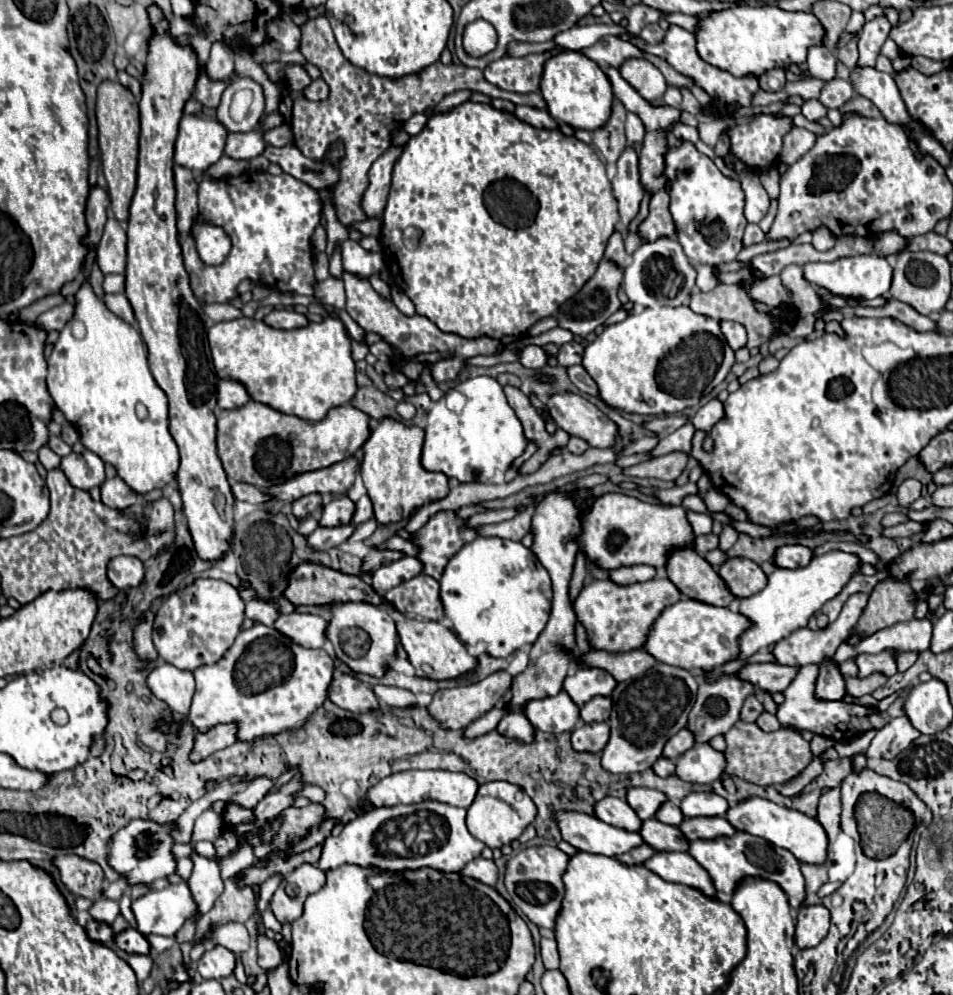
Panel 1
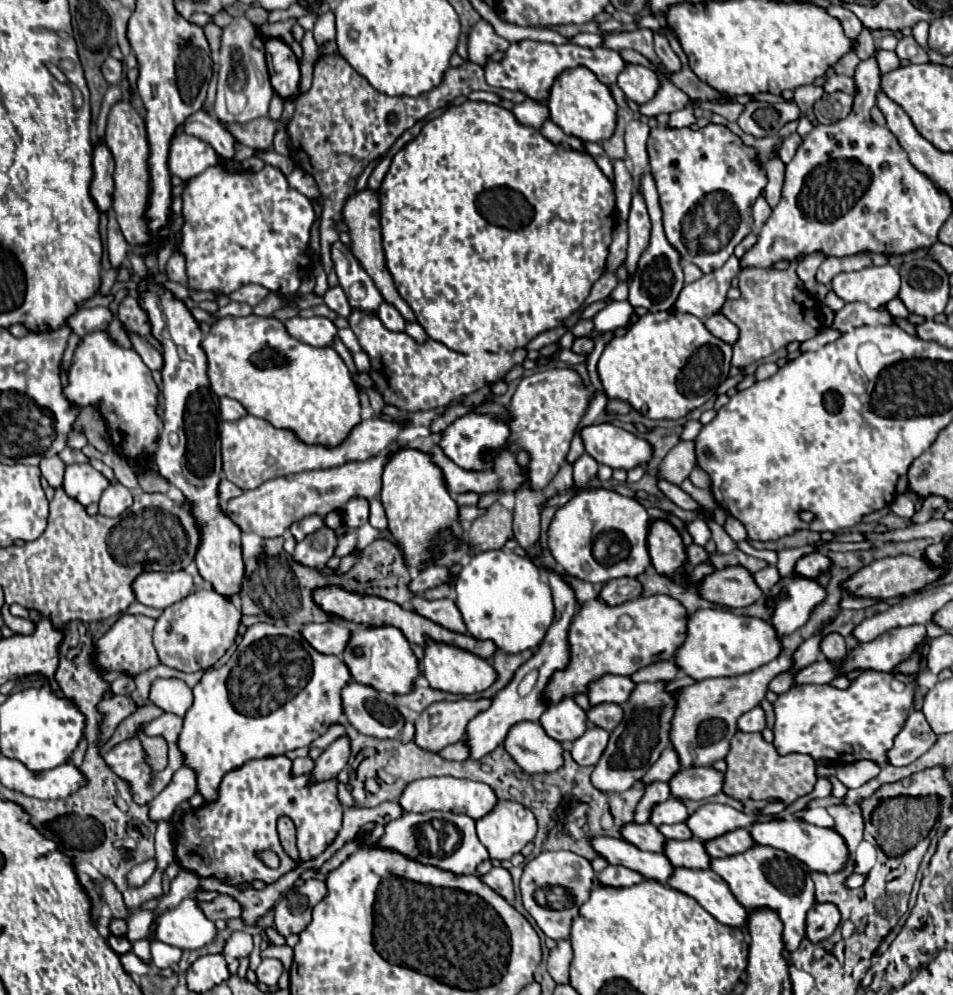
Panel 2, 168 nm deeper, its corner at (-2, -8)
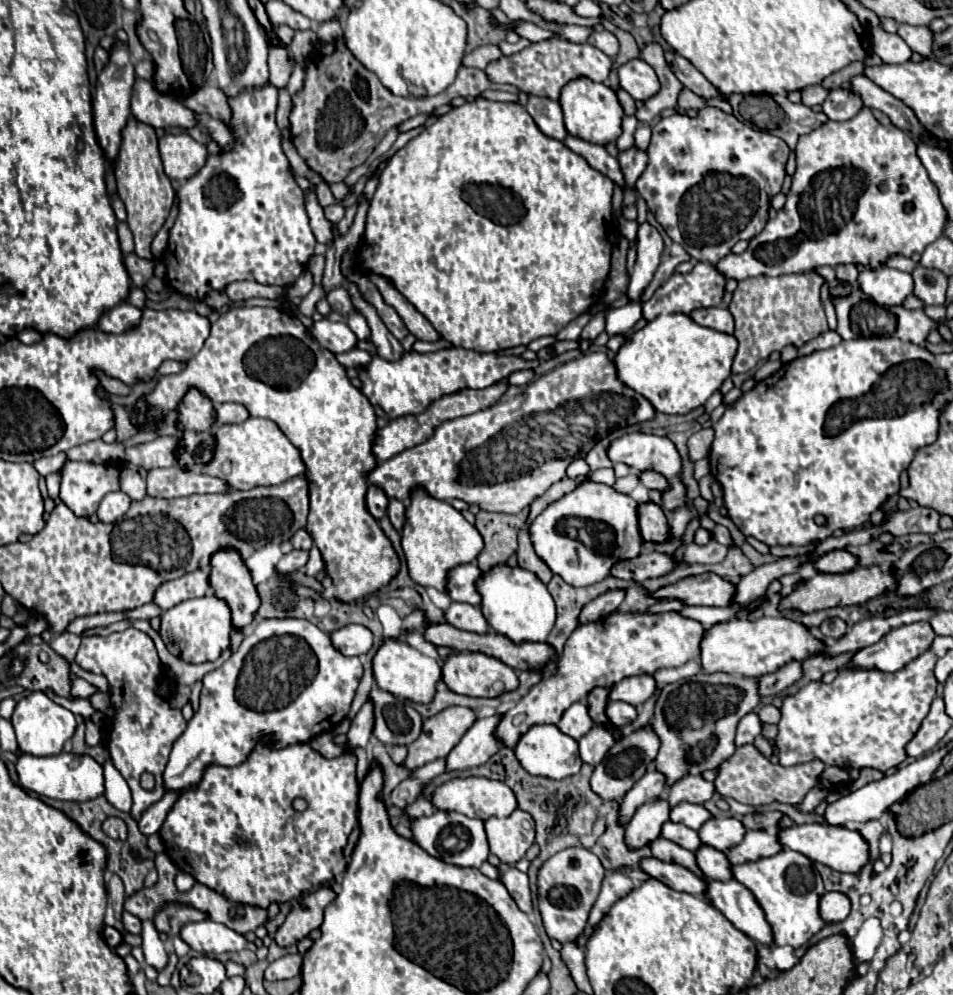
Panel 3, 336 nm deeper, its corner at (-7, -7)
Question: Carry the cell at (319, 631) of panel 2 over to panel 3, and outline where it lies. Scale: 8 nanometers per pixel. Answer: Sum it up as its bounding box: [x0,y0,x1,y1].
[330,624,374,656]

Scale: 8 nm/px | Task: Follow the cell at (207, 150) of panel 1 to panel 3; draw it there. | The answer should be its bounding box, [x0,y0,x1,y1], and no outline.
[158,134,208,182]

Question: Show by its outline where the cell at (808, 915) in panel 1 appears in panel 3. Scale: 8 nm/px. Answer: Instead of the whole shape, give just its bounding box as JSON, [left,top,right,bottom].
[820,892,850,922]

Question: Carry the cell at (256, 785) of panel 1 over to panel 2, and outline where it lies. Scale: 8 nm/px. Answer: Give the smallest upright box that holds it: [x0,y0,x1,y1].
[291,757,313,775]

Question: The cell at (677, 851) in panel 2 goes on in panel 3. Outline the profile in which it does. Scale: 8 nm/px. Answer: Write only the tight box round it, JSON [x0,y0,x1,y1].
[696,846,732,882]

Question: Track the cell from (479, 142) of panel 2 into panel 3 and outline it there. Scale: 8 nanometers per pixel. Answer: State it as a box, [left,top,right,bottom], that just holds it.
[356,98,618,352]

